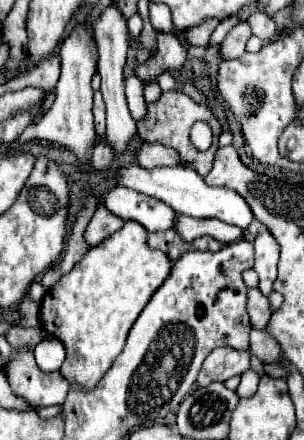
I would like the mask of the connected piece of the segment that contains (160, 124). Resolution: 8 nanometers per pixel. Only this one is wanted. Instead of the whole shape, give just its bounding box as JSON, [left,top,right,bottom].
[137,91,221,177]

